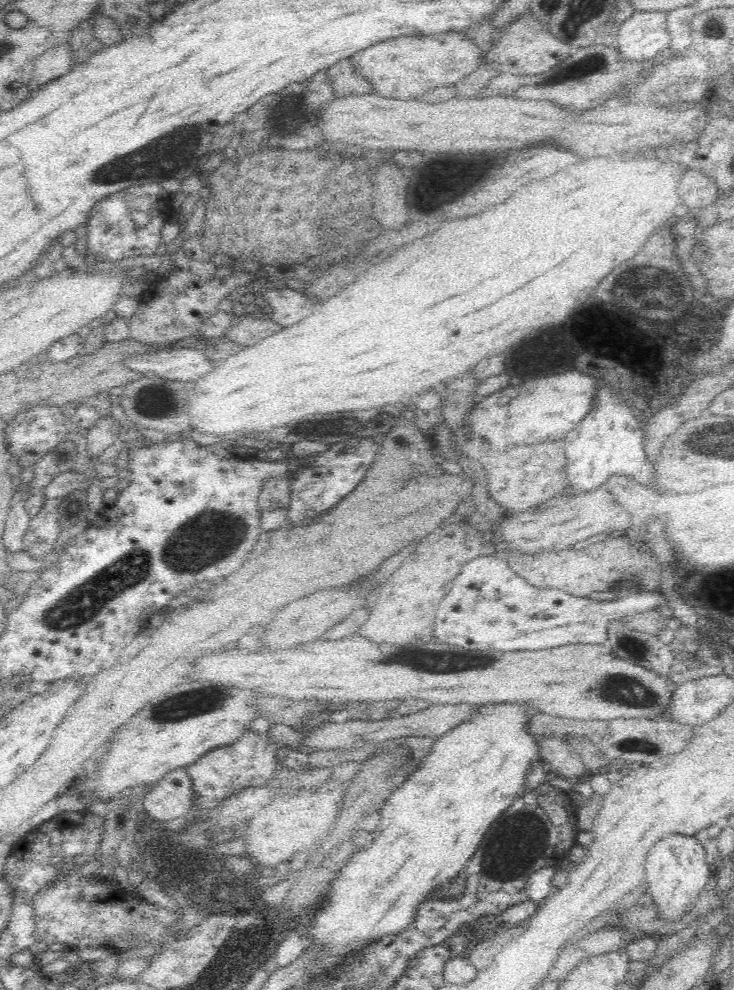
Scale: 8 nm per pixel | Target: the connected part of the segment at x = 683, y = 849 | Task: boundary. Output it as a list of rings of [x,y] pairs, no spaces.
[[[666,836],[658,840],[647,854],[645,862],[645,887],[649,888],[658,913],[666,920],[678,920],[693,908],[696,898],[712,885],[712,876],[717,868],[706,864],[706,851],[702,843],[694,836]]]

